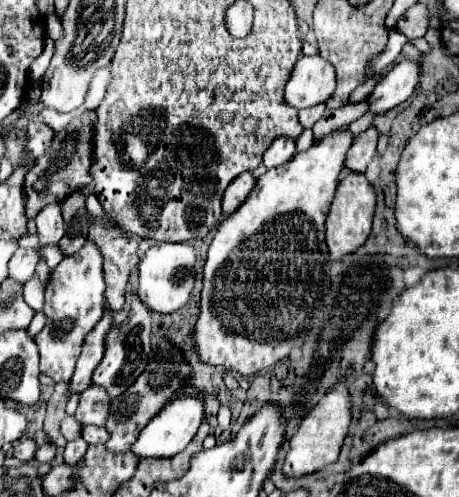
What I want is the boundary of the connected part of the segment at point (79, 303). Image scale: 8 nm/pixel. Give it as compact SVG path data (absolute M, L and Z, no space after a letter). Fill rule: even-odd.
M86 243L76 255L64 257L62 263L52 271L50 283L46 287L46 325L34 337L40 349L40 371L50 375L56 383L68 381L74 373L76 359L86 335L102 319L104 303L104 273L102 273L102 255L94 243Z

